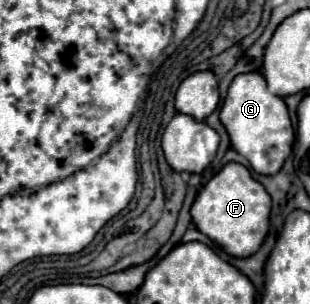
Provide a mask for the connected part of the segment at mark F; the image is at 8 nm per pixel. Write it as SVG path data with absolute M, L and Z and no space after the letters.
M228 163L198 193L190 213L192 213L192 221L198 227L198 231L210 237L228 255L250 257L260 249L270 229L270 223L268 223L270 195L256 179L252 179L250 171L244 165Z

